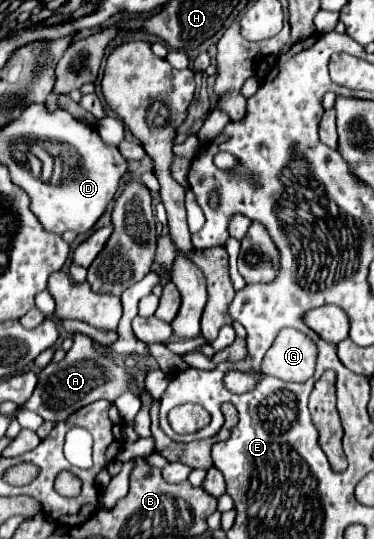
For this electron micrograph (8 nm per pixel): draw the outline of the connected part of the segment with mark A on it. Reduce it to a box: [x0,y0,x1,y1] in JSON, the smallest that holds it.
[25,333,133,423]

